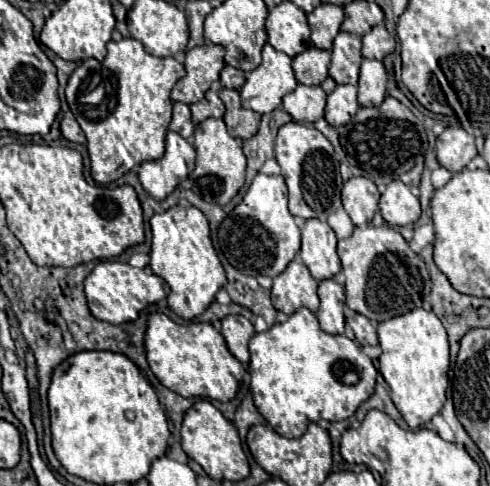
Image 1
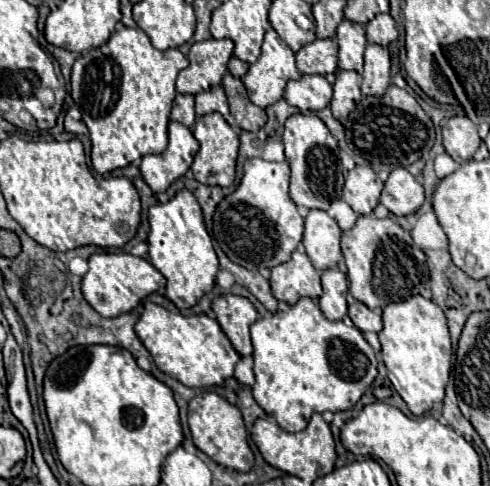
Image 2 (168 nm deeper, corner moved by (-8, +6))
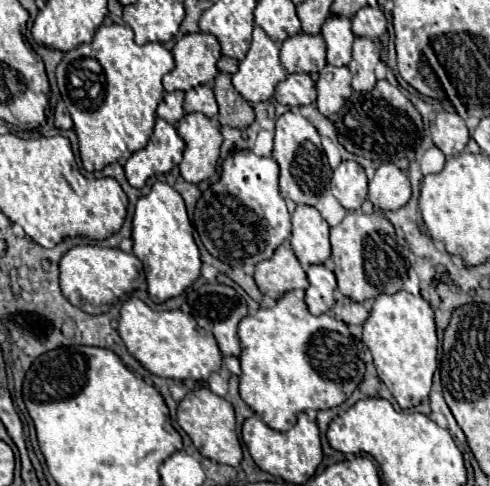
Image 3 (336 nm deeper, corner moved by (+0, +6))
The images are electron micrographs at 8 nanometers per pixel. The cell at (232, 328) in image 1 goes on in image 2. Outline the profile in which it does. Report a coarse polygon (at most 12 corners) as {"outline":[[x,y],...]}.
{"outline":[[224,293],[212,311],[242,357],[250,357],[250,325],[258,319],[246,297]]}

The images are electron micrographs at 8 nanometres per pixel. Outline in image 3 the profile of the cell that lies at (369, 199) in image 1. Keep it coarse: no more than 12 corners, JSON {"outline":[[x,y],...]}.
{"outline":[[356,161],[332,175],[332,195],[348,211],[360,211],[368,179]]}

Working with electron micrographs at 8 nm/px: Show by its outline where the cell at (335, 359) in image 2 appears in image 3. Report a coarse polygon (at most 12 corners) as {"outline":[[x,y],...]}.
{"outline":[[294,293],[238,325],[240,395],[276,431],[366,371]]}

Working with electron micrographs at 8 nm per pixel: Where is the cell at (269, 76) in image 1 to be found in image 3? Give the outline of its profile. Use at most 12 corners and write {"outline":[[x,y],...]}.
{"outline":[[256,25],[232,75],[252,105],[268,101],[288,73],[280,45]]}

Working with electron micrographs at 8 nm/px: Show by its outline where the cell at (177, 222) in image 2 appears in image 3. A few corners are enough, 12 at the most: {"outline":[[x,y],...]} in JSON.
{"outline":[[154,183],[138,199],[134,255],[154,303],[200,277],[182,195]]}

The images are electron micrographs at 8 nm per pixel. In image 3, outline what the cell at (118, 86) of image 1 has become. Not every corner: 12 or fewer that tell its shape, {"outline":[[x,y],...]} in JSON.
{"outline":[[100,25],[56,79],[86,171],[146,147],[174,57]]}

